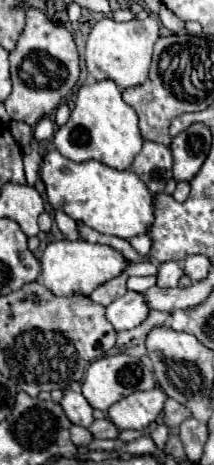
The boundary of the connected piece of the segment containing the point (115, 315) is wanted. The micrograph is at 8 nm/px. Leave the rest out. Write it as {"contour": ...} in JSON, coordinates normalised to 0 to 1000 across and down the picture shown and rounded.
{"contour":[[[589,628],[570,641],[533,645],[495,662],[495,684],[523,692],[523,701],[561,710],[617,710],[654,701],[701,675],[682,637],[654,628]]]}

